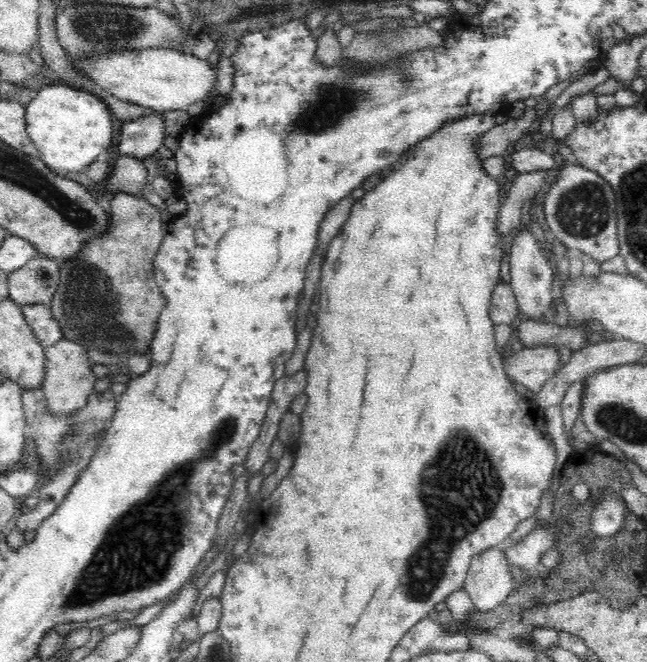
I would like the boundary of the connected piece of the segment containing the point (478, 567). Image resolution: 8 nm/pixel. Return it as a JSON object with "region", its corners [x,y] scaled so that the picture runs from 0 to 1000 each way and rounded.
{"region":[[[776,825],[751,828],[730,843],[716,887],[736,923],[764,921],[784,905],[799,875],[790,861]]]}

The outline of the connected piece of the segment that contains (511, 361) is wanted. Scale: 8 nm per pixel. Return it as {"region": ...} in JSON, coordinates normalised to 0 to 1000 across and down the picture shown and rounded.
{"region":[[[859,521],[807,526],[781,545],[781,562],[790,576],[813,585],[827,600],[862,562],[864,550]]]}

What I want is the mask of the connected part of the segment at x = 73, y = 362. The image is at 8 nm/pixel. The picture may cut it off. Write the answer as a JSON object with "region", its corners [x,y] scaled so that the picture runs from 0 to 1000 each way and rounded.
{"region":[[[97,508],[83,518],[83,523],[71,524],[68,532],[73,544],[73,565],[66,579],[66,595],[77,621],[83,625],[111,625],[133,613],[150,576],[142,562],[144,551],[139,548],[136,530],[121,517]]]}

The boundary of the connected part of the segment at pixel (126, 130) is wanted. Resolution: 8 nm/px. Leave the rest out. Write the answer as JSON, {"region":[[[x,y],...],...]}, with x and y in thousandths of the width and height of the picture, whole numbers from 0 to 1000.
{"region":[[[249,171],[192,184],[184,208],[184,230],[189,236],[204,236],[223,242],[238,234],[250,221],[257,205],[257,187]]]}

